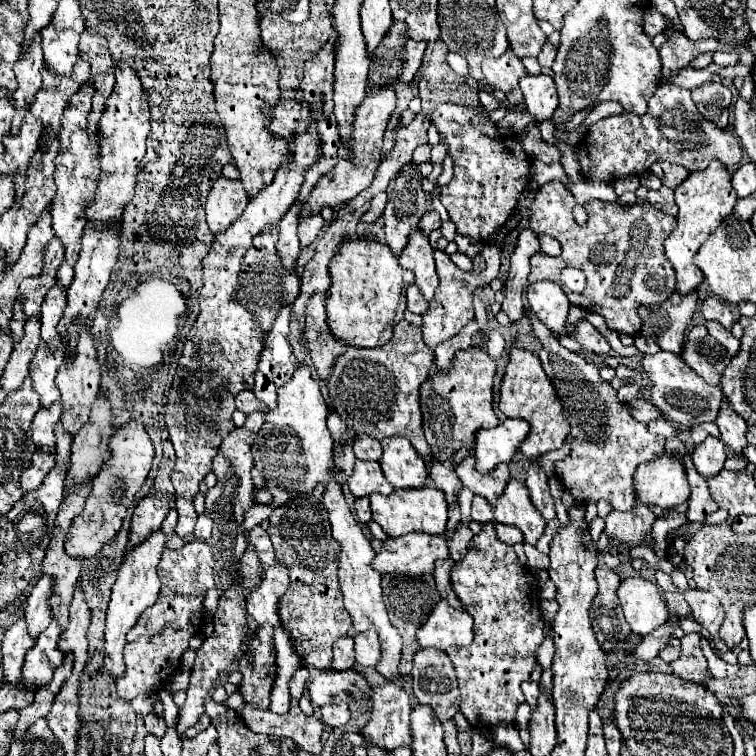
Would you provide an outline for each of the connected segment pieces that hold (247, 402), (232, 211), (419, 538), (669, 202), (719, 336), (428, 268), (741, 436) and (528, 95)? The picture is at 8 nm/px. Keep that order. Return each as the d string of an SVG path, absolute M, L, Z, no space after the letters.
M251 390L239 392L239 394L235 396L235 406L237 406L239 410L243 410L245 414L247 414L247 412L253 412L253 410L257 410L257 408L267 410L267 406L265 406L265 404L261 404L261 402L253 396L253 392L251 392Z
M221 176L207 198L205 212L207 212L207 224L213 234L225 232L245 210L249 202L249 196L239 180L229 180Z
M405 534L397 538L389 538L383 542L381 552L373 558L373 570L379 574L433 574L433 564L439 558L449 558L447 544L441 536L427 536L427 534Z
M659 188L657 192L649 192L647 196L647 202L659 210L665 210L666 214L676 216L678 213L678 207L674 199L674 190L670 188Z
M707 320L705 326L707 326L709 334L711 334L719 344L723 344L723 346L729 350L729 354L733 354L733 356L737 354L737 350L739 350L739 340L737 340L729 330L721 328L721 324L711 322L711 320Z
M419 230L409 236L409 244L401 252L399 264L415 274L415 284L419 286L425 300L433 300L435 290L439 286L439 278L435 272L433 248Z
M723 398L723 402L721 402L721 412L719 412L715 424L719 424L721 440L723 440L735 454L741 454L741 452L745 450L745 446L747 446L747 440L745 440L747 424L745 424L745 420L727 404L725 398Z
M527 74L525 78L519 80L519 86L523 90L527 110L539 122L553 116L553 112L559 104L559 98L557 98L555 82L553 82L551 76L547 76L547 74L537 74L537 76Z

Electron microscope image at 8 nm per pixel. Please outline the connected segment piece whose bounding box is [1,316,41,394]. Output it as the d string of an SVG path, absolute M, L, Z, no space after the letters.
M33 316L25 322L25 334L19 340L19 344L15 346L15 350L11 352L11 358L5 366L3 378L1 378L1 388L5 390L5 394L9 392L17 392L17 388L21 388L25 376L29 374L29 362L39 346L39 320Z

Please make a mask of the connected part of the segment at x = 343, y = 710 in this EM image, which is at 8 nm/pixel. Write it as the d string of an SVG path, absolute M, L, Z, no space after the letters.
M327 704L321 708L321 720L331 728L343 728L349 722L347 704Z

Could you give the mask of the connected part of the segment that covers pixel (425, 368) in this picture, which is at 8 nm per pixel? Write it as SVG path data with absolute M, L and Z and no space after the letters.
M409 322L395 324L393 338L377 348L351 348L337 356L333 376L327 380L329 402L333 412L349 424L357 434L367 434L377 440L389 436L405 436L423 458L431 458L429 444L423 434L419 408L419 386L429 378L433 366L433 350L425 344L423 332Z

